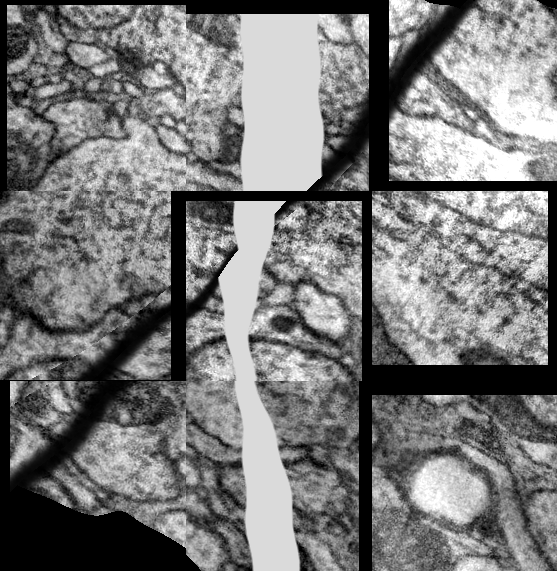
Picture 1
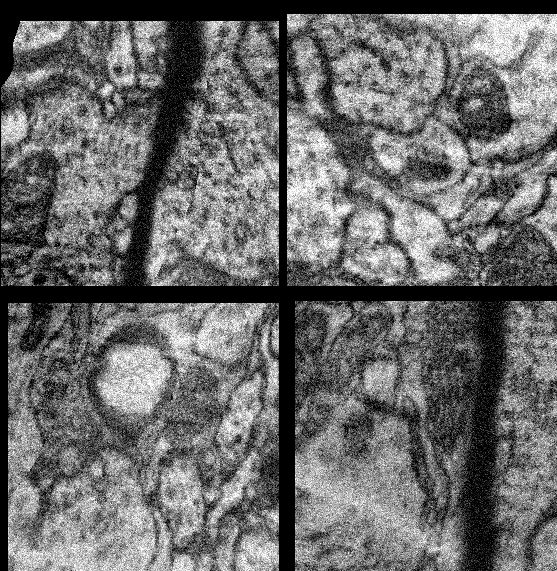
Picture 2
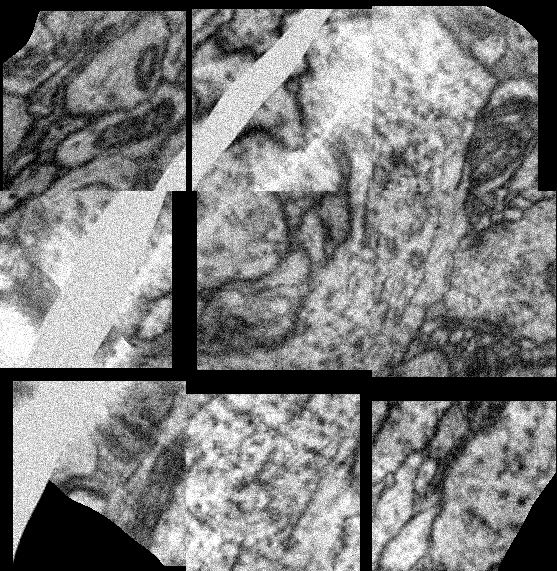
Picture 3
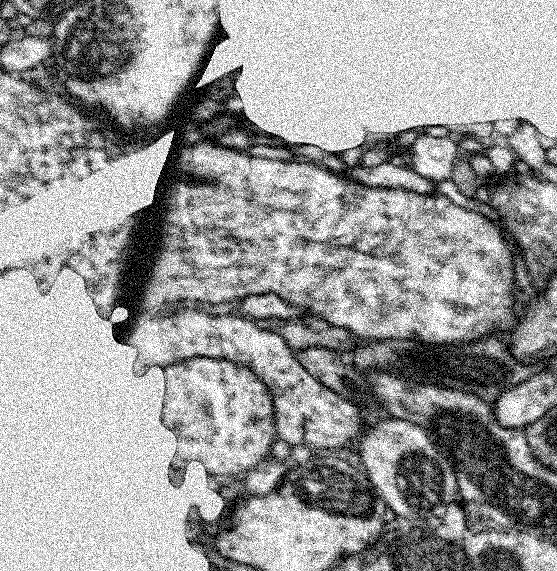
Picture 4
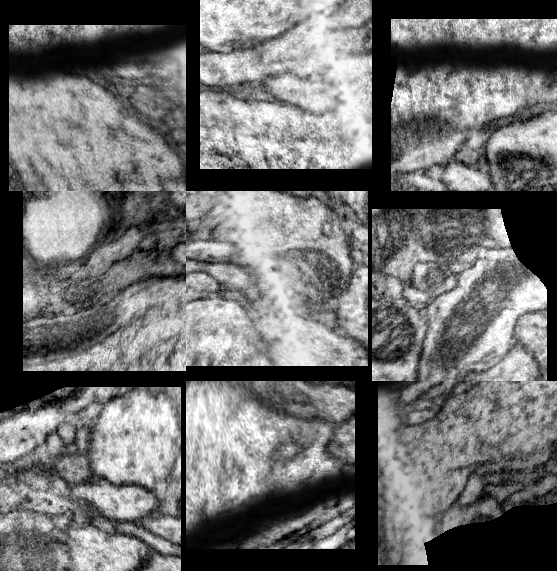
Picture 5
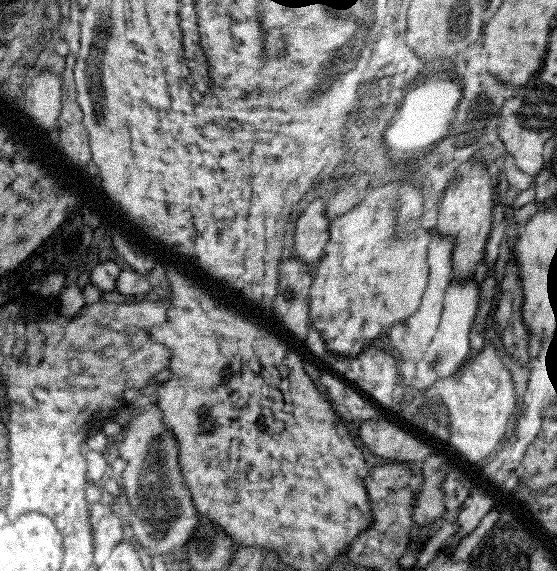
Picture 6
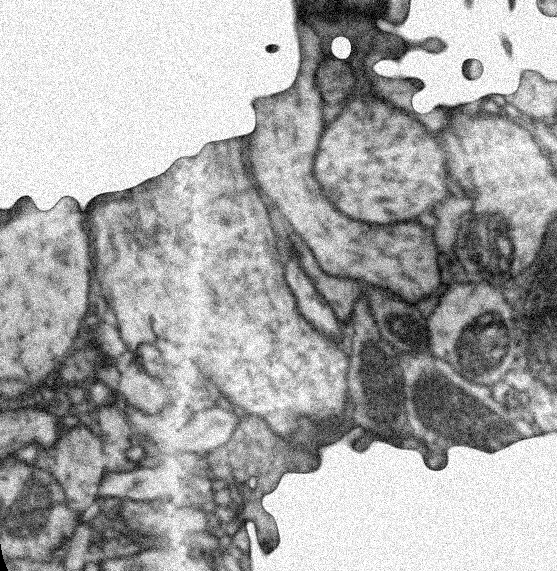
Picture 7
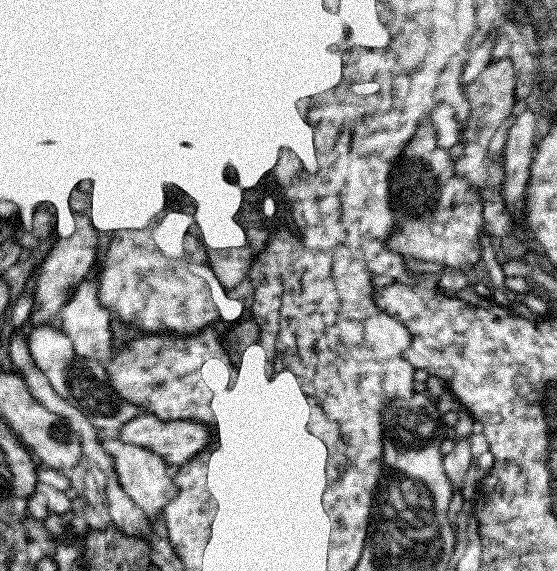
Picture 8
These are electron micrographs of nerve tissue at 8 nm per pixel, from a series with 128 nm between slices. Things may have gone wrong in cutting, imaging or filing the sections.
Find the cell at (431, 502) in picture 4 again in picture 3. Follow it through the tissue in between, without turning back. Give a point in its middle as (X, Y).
(274, 105)

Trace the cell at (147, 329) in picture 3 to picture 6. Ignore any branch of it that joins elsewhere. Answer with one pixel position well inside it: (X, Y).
(311, 235)

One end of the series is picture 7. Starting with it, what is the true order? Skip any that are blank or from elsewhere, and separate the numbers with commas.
7, 4, 5, 1, 2, 6, 3, 8

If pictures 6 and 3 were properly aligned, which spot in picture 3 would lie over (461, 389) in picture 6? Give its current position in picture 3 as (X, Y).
(101, 106)

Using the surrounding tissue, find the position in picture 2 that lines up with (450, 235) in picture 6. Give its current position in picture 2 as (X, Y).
(165, 530)

